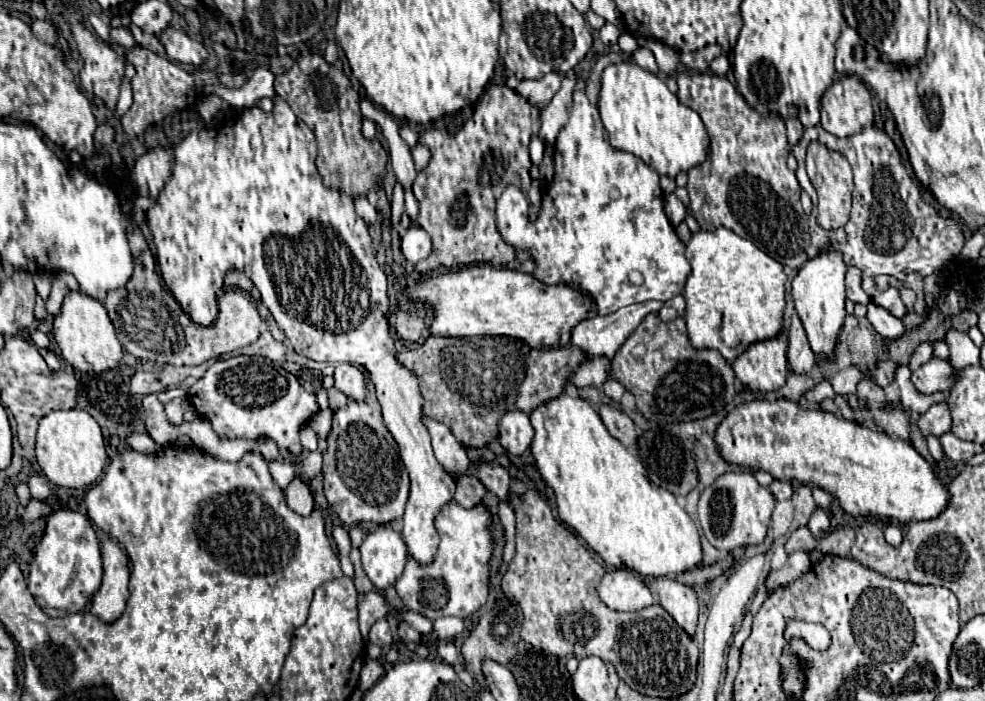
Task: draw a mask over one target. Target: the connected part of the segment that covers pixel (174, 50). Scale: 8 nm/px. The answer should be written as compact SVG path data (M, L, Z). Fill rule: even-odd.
M172 27L162 31L162 45L166 47L168 57L180 63L190 63L194 67L200 67L208 59L208 51L202 43L190 39L186 33L176 31Z

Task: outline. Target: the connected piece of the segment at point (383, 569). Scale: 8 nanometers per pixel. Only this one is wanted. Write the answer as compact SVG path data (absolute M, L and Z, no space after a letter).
M378 525L366 535L360 545L360 553L362 567L376 591L392 587L400 579L408 561L406 545L400 533L386 525Z

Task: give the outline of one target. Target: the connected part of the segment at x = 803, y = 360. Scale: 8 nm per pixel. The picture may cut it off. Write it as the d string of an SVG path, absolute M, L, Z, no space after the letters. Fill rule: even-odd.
M794 313L792 315L792 325L790 325L790 343L788 343L788 363L794 373L808 373L816 365L816 357L808 345L804 327L800 323L800 317Z

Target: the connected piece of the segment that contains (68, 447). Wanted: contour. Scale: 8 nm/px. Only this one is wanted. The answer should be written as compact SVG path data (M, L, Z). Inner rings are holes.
M62 409L44 415L38 425L36 459L50 483L58 487L82 489L96 483L108 459L100 425L82 409Z

